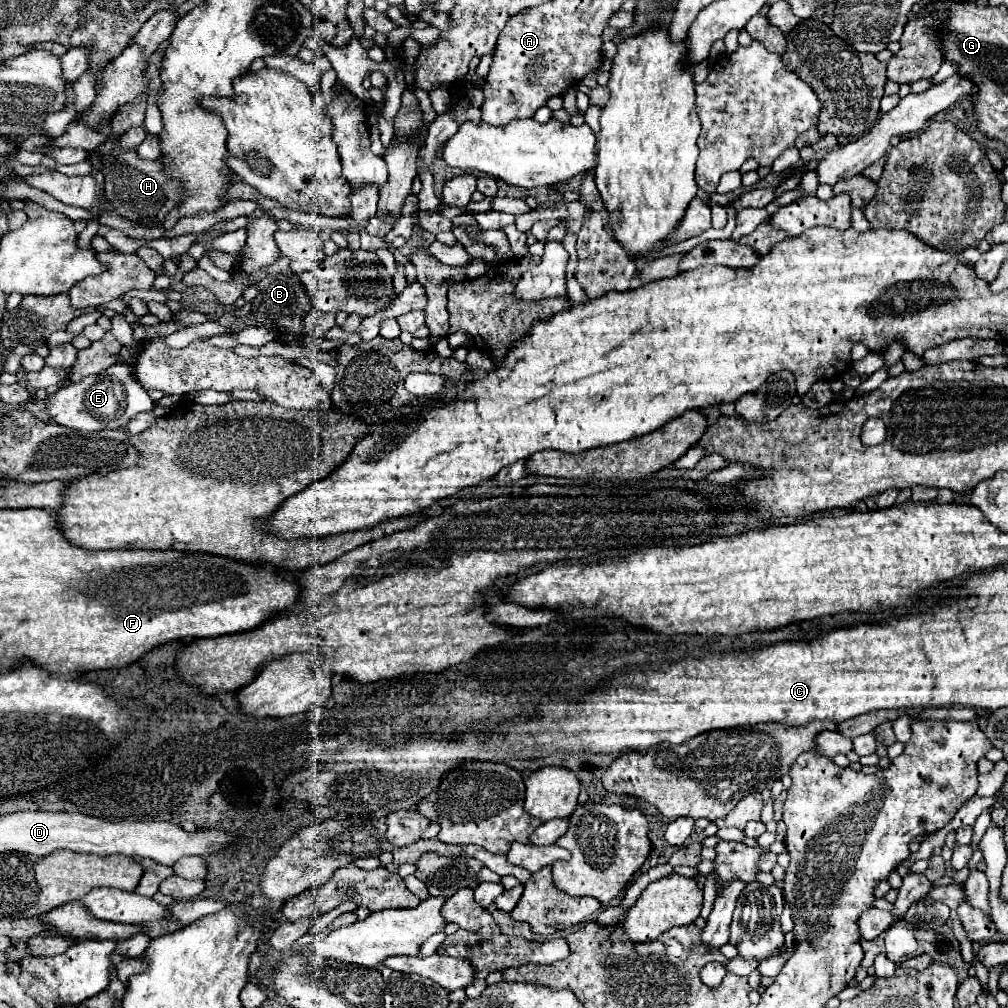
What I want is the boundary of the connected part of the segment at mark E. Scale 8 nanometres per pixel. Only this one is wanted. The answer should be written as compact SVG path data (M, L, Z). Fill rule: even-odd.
M127 364L111 366L97 376L83 378L81 382L69 384L59 392L47 396L49 416L61 426L69 426L81 432L99 432L103 428L123 428L139 412L147 412L151 408L153 408L153 400L149 398L147 390L143 390L141 386L137 386L137 382L133 382L133 378L129 378Z

